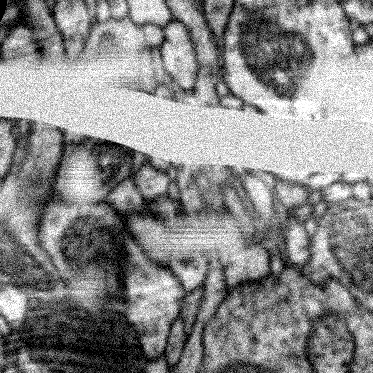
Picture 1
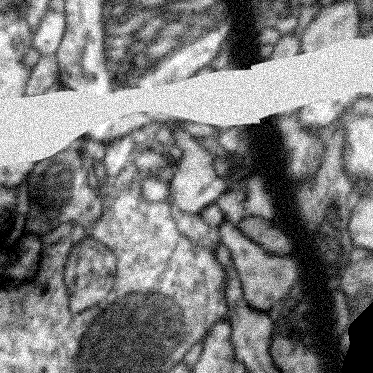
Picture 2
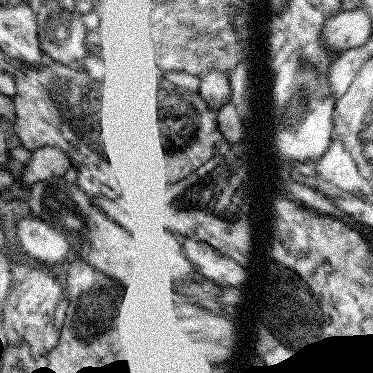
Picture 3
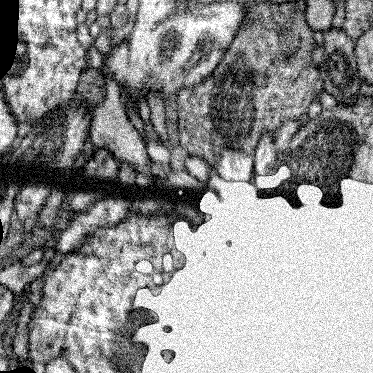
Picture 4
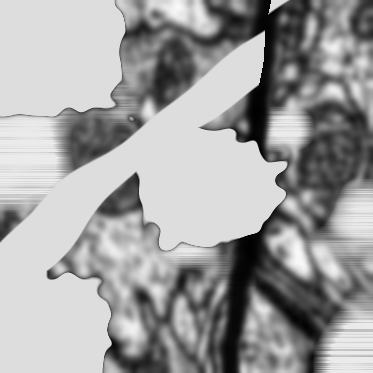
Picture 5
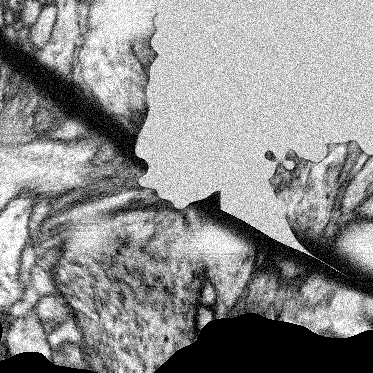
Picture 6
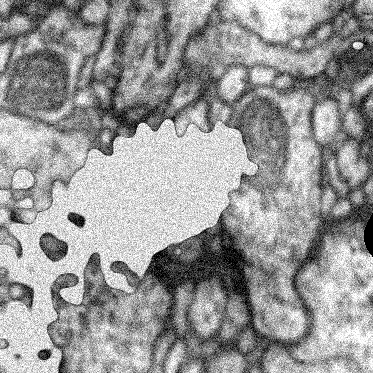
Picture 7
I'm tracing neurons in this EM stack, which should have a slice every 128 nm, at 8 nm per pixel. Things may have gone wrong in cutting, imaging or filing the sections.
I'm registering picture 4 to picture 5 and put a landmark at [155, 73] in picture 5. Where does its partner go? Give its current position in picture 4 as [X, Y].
[260, 105]

